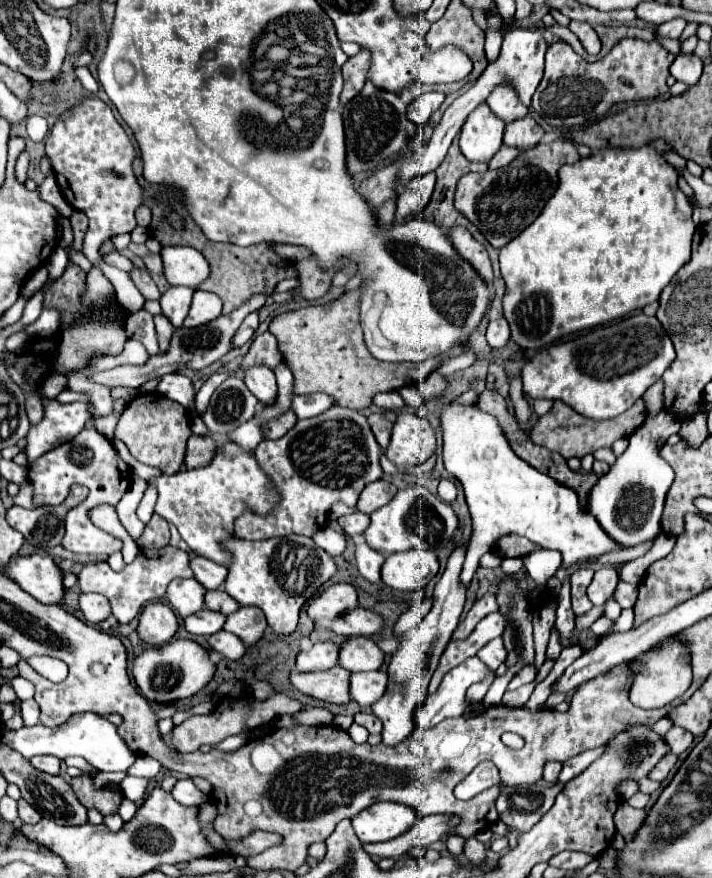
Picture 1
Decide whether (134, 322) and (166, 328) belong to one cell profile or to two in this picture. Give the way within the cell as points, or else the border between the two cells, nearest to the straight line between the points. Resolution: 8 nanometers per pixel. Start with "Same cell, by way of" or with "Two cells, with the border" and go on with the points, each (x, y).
Two cells, with the border (153, 315), (153, 321), (155, 324), (155, 331), (159, 346), (159, 353)

